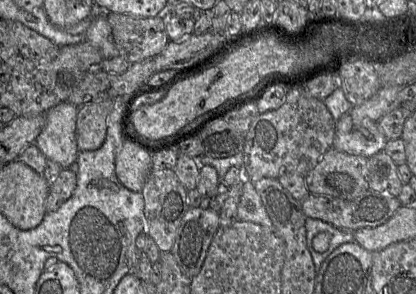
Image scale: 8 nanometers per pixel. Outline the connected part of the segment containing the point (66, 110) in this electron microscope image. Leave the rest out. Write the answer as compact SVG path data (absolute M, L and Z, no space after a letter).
M62 102L45 114L45 125L34 144L47 160L68 168L76 162L79 148L76 137L78 107Z

